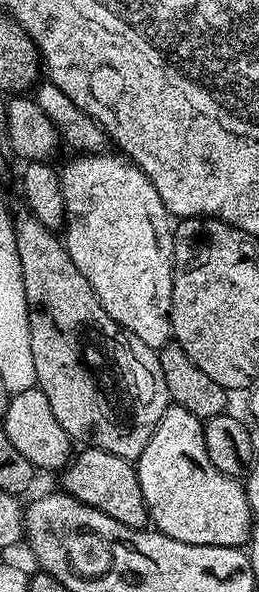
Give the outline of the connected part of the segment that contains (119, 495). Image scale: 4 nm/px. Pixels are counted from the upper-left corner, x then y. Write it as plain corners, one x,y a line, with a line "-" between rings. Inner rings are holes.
81,448
72,455
71,461
60,471
60,489
70,494
75,500
87,504
91,508
99,508
111,520
119,520
119,524
127,524
127,528
146,529
149,513
143,500
143,492
139,488
139,476
136,465
123,456
115,456
106,450

